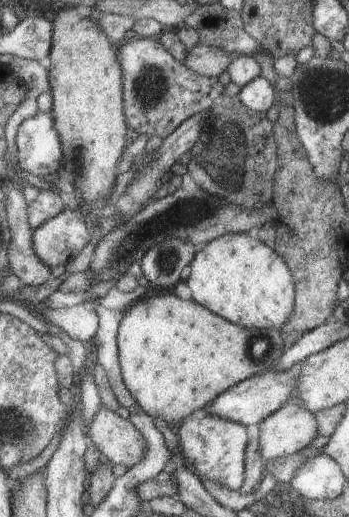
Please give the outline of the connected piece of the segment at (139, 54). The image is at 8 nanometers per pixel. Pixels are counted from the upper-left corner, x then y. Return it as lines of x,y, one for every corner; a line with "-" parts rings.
133,37
119,45
117,51
123,67
125,113
133,137
139,135
167,139
185,121
199,115
201,111
211,109
225,95
225,87
219,79
203,77
191,69
185,69
185,65
177,61
159,39

